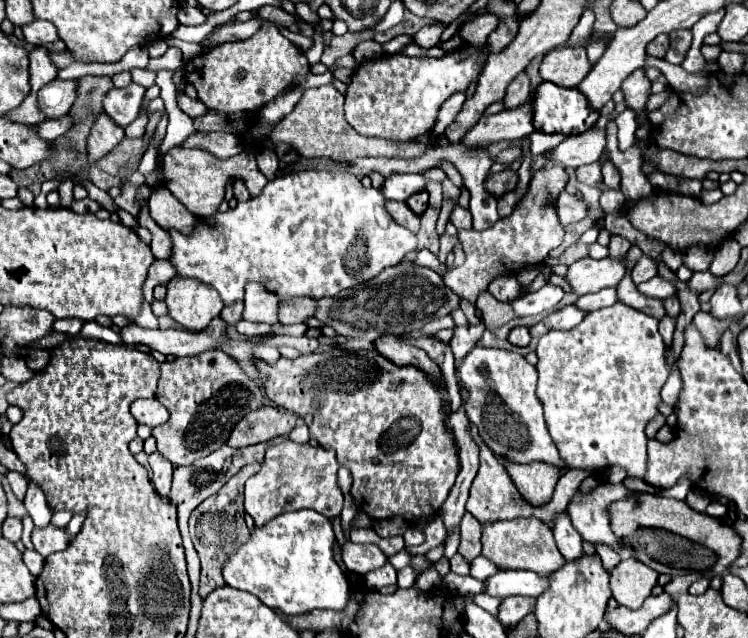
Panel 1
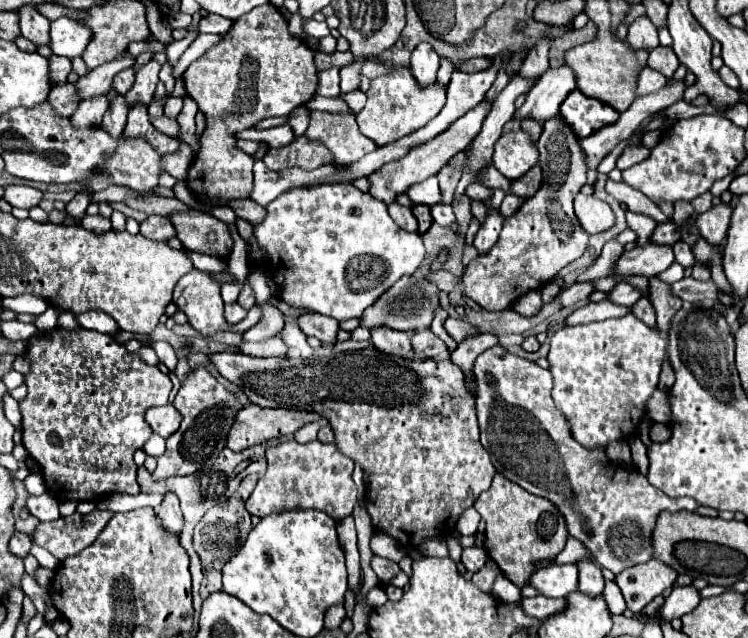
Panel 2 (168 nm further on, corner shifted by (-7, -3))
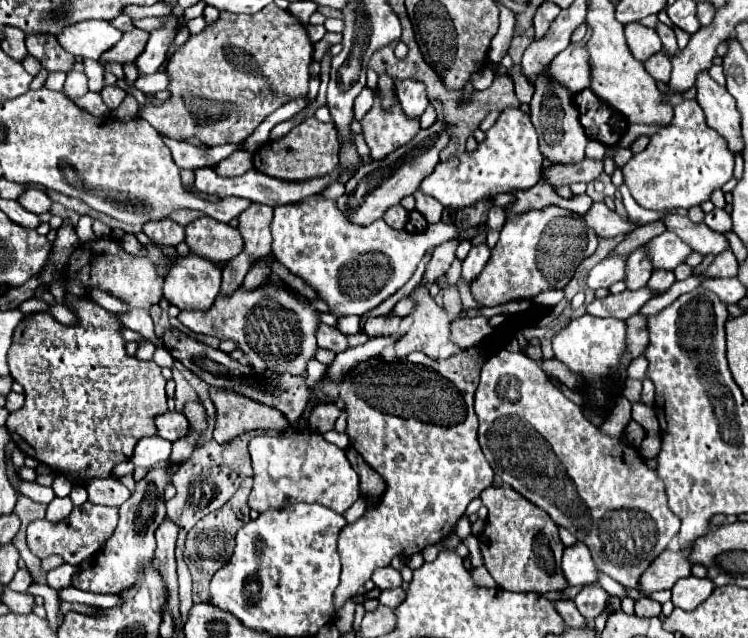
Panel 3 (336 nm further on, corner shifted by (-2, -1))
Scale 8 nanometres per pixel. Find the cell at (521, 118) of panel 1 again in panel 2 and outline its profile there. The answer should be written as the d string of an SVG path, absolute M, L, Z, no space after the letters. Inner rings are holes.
M563 64L559 68L549 68L537 84L527 94L527 102L515 112L519 118L535 118L537 122L545 122L547 118L559 112L559 104L577 88L577 80L573 70Z

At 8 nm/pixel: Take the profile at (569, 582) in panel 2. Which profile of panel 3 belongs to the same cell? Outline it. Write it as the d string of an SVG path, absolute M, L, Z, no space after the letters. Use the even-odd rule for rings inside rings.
M576 542L572 548L564 550L562 574L568 586L584 586L596 582L596 564L590 556L590 550L582 542Z

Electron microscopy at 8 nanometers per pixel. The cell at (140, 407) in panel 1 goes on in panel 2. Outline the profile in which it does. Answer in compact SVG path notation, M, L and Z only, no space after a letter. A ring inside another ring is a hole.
M165 404L165 406L159 406L159 408L149 408L145 418L147 418L147 422L149 422L149 426L153 428L155 434L167 438L167 436L171 436L173 432L179 430L183 416L173 404Z

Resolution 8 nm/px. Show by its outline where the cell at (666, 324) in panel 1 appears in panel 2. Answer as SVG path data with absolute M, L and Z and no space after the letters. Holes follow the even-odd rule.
M649 278L649 296L647 298L651 300L651 304L657 312L659 330L663 334L667 334L671 316L681 308L681 298L671 292L671 284L657 280L657 278Z

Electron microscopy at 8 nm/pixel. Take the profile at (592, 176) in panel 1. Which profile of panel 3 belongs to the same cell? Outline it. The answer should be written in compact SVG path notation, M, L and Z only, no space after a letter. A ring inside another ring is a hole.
M668 214L662 218L666 230L674 232L678 238L682 238L694 252L700 252L702 256L706 254L720 254L722 250L728 248L728 240L710 230L704 222L702 224L694 224L688 216L680 216L680 214Z

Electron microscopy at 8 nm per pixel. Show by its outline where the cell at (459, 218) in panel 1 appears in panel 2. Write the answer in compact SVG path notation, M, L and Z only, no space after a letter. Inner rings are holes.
M435 204L435 206L431 206L431 216L441 226L451 226L455 222L455 214L453 214L451 204Z

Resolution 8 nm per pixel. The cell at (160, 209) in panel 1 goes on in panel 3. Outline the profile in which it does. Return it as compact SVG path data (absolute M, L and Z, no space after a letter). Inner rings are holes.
M202 216L190 222L184 230L184 242L188 244L190 252L212 262L228 262L236 258L244 248L244 240L236 228L222 224L210 216Z

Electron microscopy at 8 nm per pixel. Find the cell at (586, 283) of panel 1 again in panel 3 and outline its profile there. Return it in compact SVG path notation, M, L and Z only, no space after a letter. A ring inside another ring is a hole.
M668 230L646 242L644 250L654 270L674 270L692 252L690 246L686 246L674 232Z

